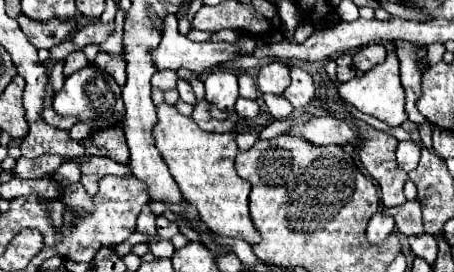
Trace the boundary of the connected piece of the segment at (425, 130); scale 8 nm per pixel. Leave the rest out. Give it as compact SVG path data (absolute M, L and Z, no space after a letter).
M426 121L418 126L422 145L427 147L431 153L434 153L432 148L432 128L433 125L431 125L429 121Z

